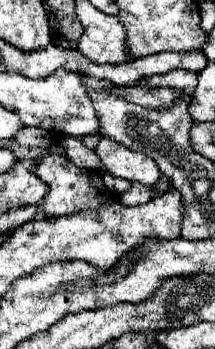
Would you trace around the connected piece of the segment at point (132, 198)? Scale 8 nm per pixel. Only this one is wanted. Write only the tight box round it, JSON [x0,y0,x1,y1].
[120,183,152,205]

